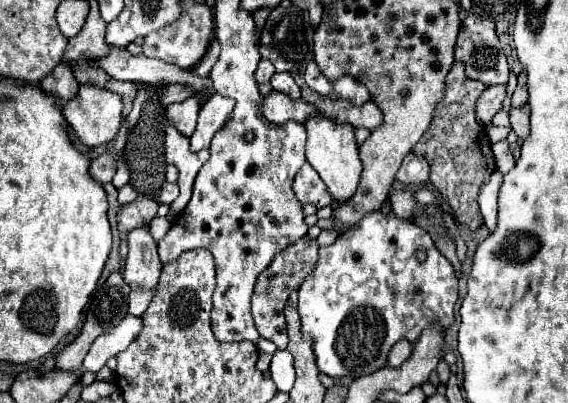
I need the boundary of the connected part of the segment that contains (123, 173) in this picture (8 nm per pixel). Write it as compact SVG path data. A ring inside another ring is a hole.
M118 161L118 171L116 171L116 175L114 175L112 183L114 183L114 187L116 187L116 189L120 189L120 187L122 187L122 185L126 185L128 181L130 181L128 165L126 165L126 161Z

